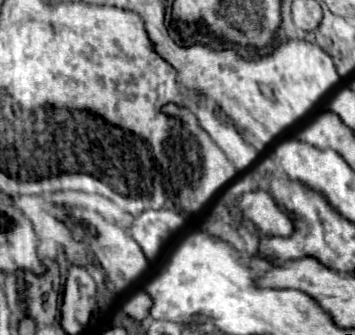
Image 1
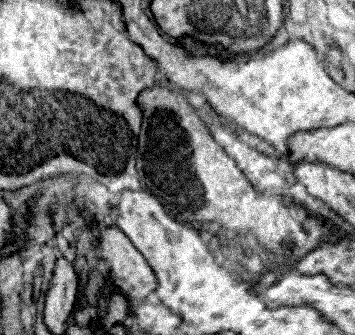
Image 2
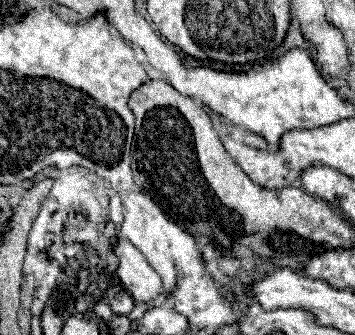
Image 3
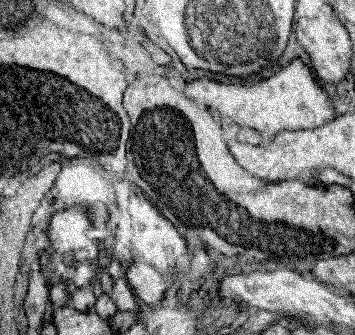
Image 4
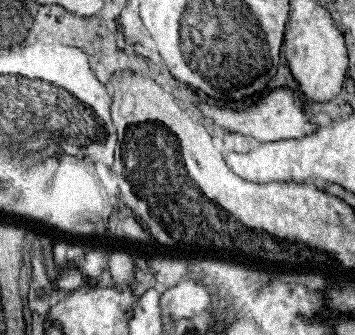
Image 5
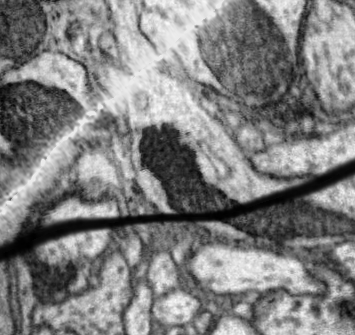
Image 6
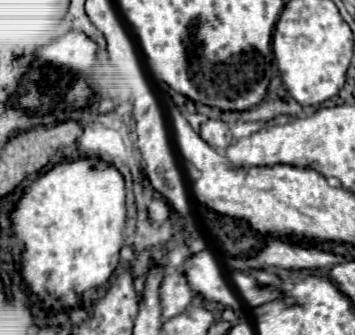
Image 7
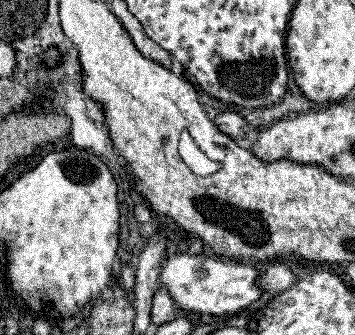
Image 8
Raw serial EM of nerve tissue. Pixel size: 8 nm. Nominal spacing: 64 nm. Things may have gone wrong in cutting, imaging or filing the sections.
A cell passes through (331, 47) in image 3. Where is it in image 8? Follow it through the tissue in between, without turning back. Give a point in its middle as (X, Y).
(326, 38)

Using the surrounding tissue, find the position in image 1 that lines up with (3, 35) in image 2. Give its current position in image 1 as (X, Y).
(11, 43)

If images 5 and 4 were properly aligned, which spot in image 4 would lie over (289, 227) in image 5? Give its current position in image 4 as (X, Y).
(298, 213)

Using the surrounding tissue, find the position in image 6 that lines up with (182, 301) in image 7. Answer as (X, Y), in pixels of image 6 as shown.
(169, 286)

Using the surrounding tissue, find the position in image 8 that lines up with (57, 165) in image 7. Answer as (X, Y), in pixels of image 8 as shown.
(48, 168)

